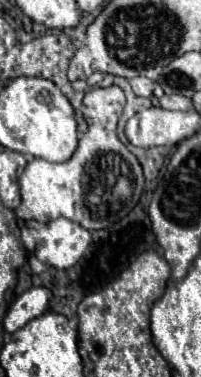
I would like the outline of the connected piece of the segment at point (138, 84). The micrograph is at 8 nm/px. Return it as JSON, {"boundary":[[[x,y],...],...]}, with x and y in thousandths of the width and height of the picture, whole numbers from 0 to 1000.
{"boundary":[[[677,204],[677,210],[647,215],[667,247],[697,252],[697,257],[756,257],[756,241],[786,223],[791,218],[746,215],[736,204]]]}

